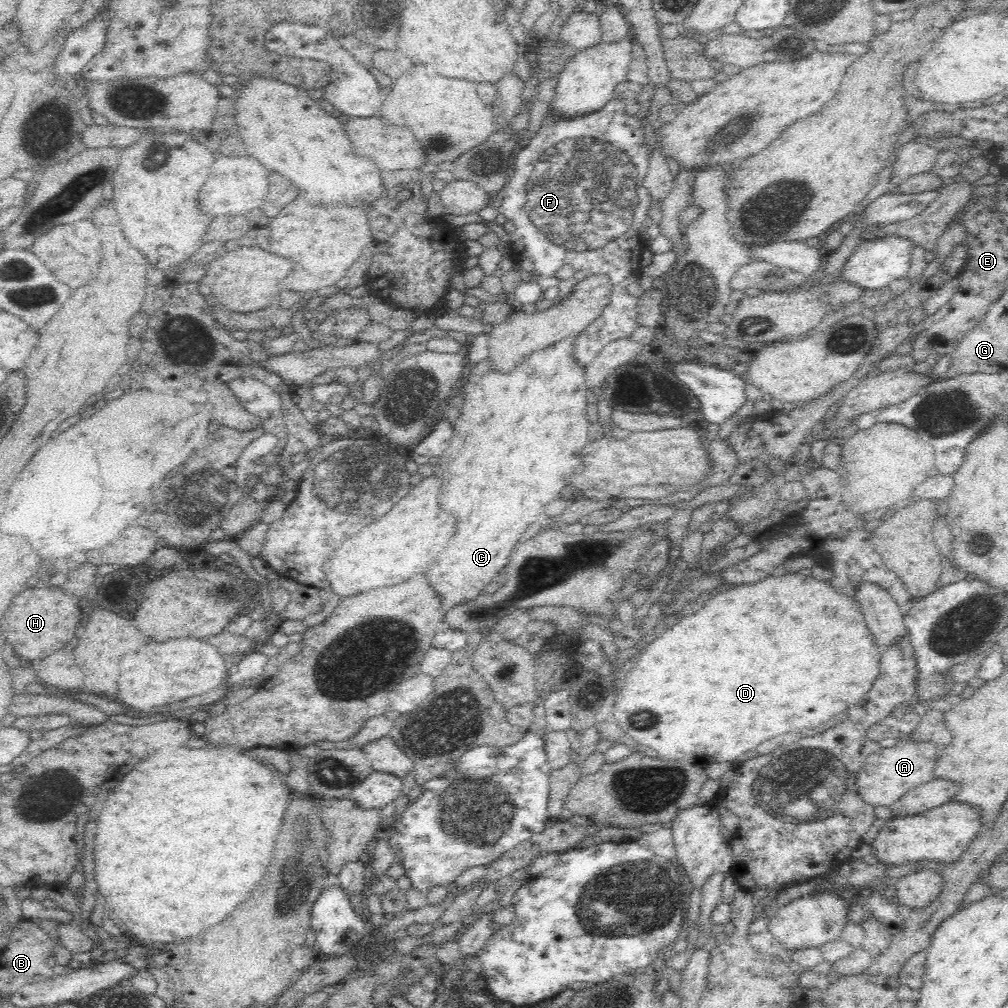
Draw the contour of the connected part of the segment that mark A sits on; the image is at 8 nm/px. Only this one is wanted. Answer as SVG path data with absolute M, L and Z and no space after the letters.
M898 740L892 748L880 748L876 753L864 758L862 769L858 772L856 785L864 801L874 806L890 807L898 802L906 792L934 778L938 747L933 741Z

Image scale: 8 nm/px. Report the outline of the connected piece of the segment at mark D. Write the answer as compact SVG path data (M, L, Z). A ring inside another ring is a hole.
M784 572L784 573L783 573L783 574L778 574L778 575L777 575L777 576L776 576L776 575L773 575L773 574L772 574L772 575L770 575L770 576L767 576L767 577L766 577L766 578L763 578L763 579L762 579L762 580L759 580L759 581L758 581L758 582L753 582L753 583L752 583L752 584L743 584L743 585L737 585L737 586L736 586L736 587L725 587L725 588L723 588L723 589L721 589L721 590L720 590L720 591L716 591L716 592L715 592L715 594L714 594L714 596L712 596L712 597L710 597L710 598L709 598L709 599L708 599L708 600L707 600L707 601L706 601L706 602L705 602L705 605L704 605L704 608L702 608L702 610L700 610L700 612L696 612L696 614L692 614L692 616L685 616L685 617L684 617L684 618L680 618L680 619L679 619L679 620L680 620L680 622L678 622L678 624L676 624L676 626L674 626L674 628L670 628L670 627L668 627L668 630L666 630L666 628L665 628L665 629L664 629L664 632L659 632L659 636L658 636L658 637L657 637L657 638L656 638L656 639L655 639L655 640L653 640L653 641L652 641L652 642L651 642L651 643L650 643L650 644L647 644L647 645L642 645L642 650L644 650L644 652L642 652L642 650L641 650L641 652L640 652L640 653L639 653L639 654L642 654L642 656L640 656L640 658L638 658L638 666L636 666L636 668L632 668L632 672L630 672L630 674L628 674L628 676L626 676L626 673L625 673L625 674L624 674L624 676L620 676L620 684L619 684L619 686L618 686L618 696L619 696L619 700L618 700L618 701L617 701L617 702L616 702L616 703L615 703L615 704L614 704L614 711L612 711L612 718L613 718L613 719L614 719L614 720L615 720L615 721L616 721L616 722L617 722L617 724L618 724L618 725L619 725L619 726L620 726L620 727L621 727L621 728L622 728L622 731L623 731L623 732L624 732L624 734L625 734L625 735L626 735L626 736L627 736L627 737L628 737L628 738L629 738L629 737L630 737L630 736L632 736L632 739L633 739L633 740L638 740L638 742L640 742L640 744L644 744L644 746L650 746L650 748L652 748L652 750L654 750L654 752L656 752L656 754L658 754L658 756L662 756L662 759L664 759L664 760L668 760L668 758L670 758L670 760L676 760L676 758L680 758L680 760L688 760L688 763L694 763L694 762L696 762L696 764L699 764L699 765L702 765L702 766L703 766L703 765L704 765L704 764L700 764L700 762L706 762L706 764L707 764L707 763L708 763L708 762L714 762L714 763L716 763L716 762L720 762L720 763L723 763L723 762L732 762L732 760L737 760L737 758L738 758L738 756L740 756L740 754L744 754L744 752L746 752L746 753L748 753L748 752L750 752L750 750L752 750L752 751L754 751L754 750L756 750L756 749L757 749L757 747L758 747L758 746L760 746L760 744L762 744L762 742L764 742L764 740L770 740L770 738L776 738L776 736L780 736L780 734L788 734L788 732L800 732L800 733L801 733L801 734L802 734L802 733L803 733L803 732L804 732L804 728L806 728L806 729L807 729L807 730L809 730L809 729L810 729L810 728L814 728L814 726L820 726L820 724L824 724L824 722L828 722L828 720L832 720L832 718L834 718L834 716L838 716L838 714L844 714L844 715L846 715L846 713L847 713L847 711L848 711L848 710L849 710L849 709L850 709L850 708L851 708L851 707L852 707L852 706L853 706L853 705L858 705L858 702L861 702L861 701L862 701L862 700L863 700L863 699L864 699L864 698L865 698L865 696L866 696L866 694L868 694L868 693L870 693L870 690L871 690L871 689L872 689L872 686L873 686L873 685L874 685L874 684L875 684L875 683L876 683L876 682L877 682L877 680L876 680L876 678L878 678L878 674L880 674L880 660L882 660L882 654L880 654L880 648L878 648L878 646L876 646L876 642L874 642L874 638L872 638L872 634L870 634L870 630L868 630L868 626L866 626L866 624L864 624L864 615L863 615L863 614L862 614L862 611L861 611L861 610L860 610L860 605L859 605L859 602L858 602L858 601L857 601L857 600L856 600L856 597L855 597L855 596L854 596L854 597L852 597L852 595L846 595L846 593L842 593L842 591L838 591L838 589L836 589L836 587L834 587L834 585L832 585L832 584L830 584L830 582L829 582L829 581L825 581L825 580L820 580L820 579L818 579L818 578L816 578L816 577L814 577L814 575L812 575L812 574L810 574L810 573L809 573L809 572L798 572L798 573L792 573L792 574L789 574L789 573L785 573L785 572ZM640 712L652 712L652 716L654 716L654 718L656 718L656 720L654 720L654 724L650 724L650 726L648 726L648 728L646 728L646 726L642 726L642 728L640 728L640 726L638 726L638 722L636 722L636 720L640 720L640 722L644 722L644 720L642 720L642 718L638 718L638 716L636 716L636 714L640 714Z

